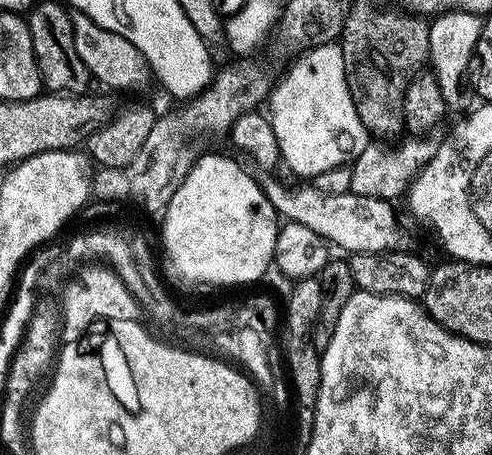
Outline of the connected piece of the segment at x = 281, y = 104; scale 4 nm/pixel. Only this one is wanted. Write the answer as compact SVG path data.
M338 43L319 45L294 57L295 61L287 68L287 73L280 80L274 81L269 93L269 119L273 134L277 134L279 155L289 164L296 177L310 178L325 174L325 170L342 168L350 165L356 156L365 150L369 143L369 133L357 116L357 107L350 96L349 84L346 82L345 62L342 61L342 50Z

